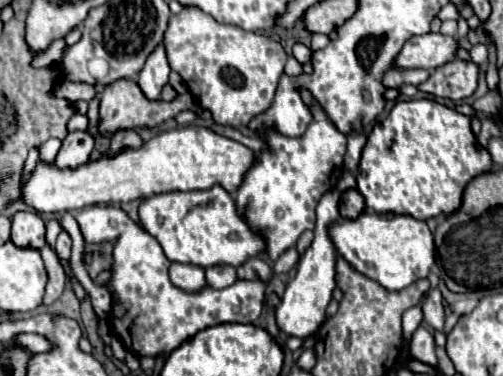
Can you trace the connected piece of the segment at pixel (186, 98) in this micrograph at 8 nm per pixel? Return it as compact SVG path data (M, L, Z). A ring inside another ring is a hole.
M117 79L109 85L105 85L103 89L103 95L101 95L101 107L99 107L99 113L101 113L101 133L107 133L107 135L113 135L115 131L119 129L131 129L131 127L155 127L171 117L175 117L177 113L181 111L187 111L187 109L195 109L195 101L189 93L185 95L177 95L173 101L149 101L141 87L131 81L131 79Z

